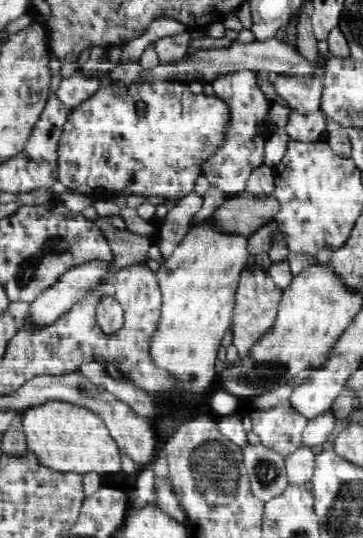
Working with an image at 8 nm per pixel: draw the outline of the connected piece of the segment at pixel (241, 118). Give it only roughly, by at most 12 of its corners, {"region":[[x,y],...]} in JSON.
{"region":[[250,70],[221,75],[229,104],[225,143],[201,175],[227,197],[243,193],[278,131],[272,101]]}

